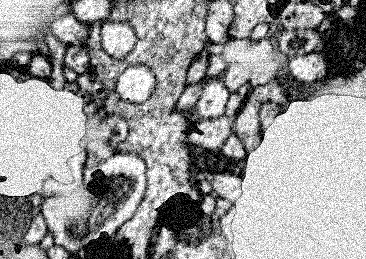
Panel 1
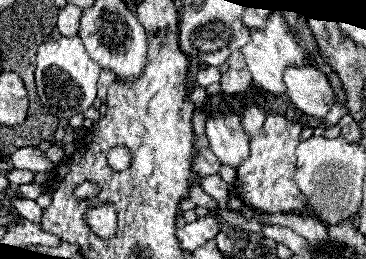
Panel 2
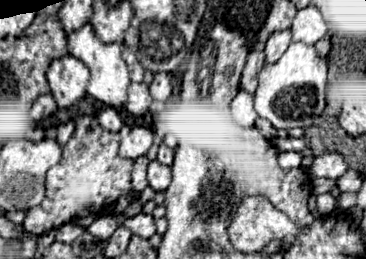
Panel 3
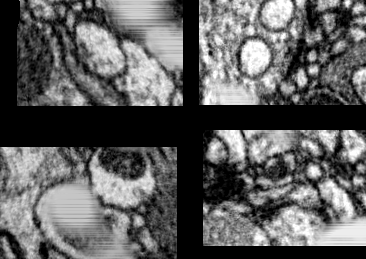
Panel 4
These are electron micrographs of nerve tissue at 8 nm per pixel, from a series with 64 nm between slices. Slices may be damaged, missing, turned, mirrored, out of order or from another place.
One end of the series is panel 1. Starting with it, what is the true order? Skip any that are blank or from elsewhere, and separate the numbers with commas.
1, 4, 2, 3

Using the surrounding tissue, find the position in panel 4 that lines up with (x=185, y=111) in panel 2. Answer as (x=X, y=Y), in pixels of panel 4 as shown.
(x=3, y=168)

